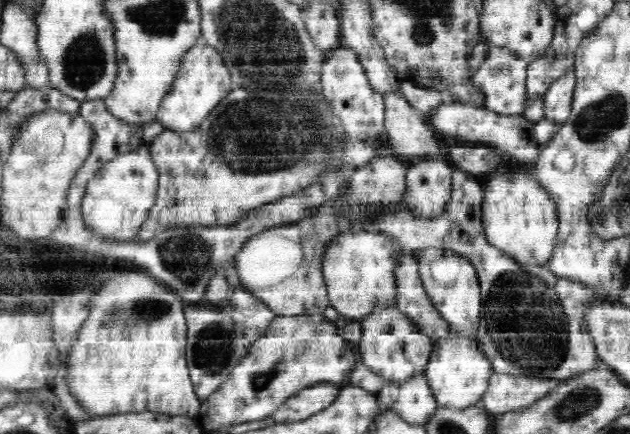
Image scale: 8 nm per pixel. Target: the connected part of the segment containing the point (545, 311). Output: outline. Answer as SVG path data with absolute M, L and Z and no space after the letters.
M452 166L453 195L446 205L445 211L433 219L414 216L409 210L401 206L393 210L392 214L378 220L367 221L363 229L374 229L376 232L389 233L398 243L405 247L408 255L416 255L426 248L450 248L454 252L466 256L476 266L477 276L481 286L482 311L476 341L480 350L490 360L496 373L504 373L518 377L542 379L558 379L562 382L578 372L586 372L600 358L596 351L593 339L587 331L586 309L596 302L610 302L607 295L595 291L595 288L580 280L562 279L549 270L544 264L522 264L502 249L489 243L484 231L482 220L482 199L485 190L479 183L477 176L458 170Z

